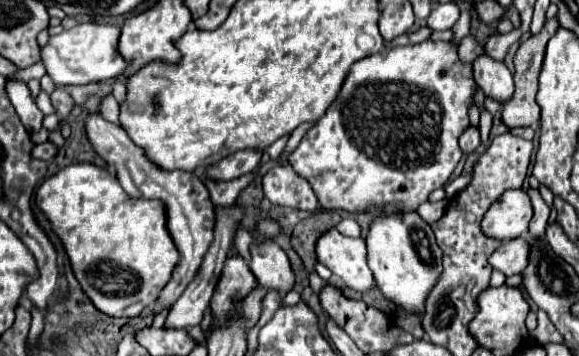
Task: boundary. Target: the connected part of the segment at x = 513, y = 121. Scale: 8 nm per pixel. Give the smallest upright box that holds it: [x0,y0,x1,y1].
[501,18,559,130]

